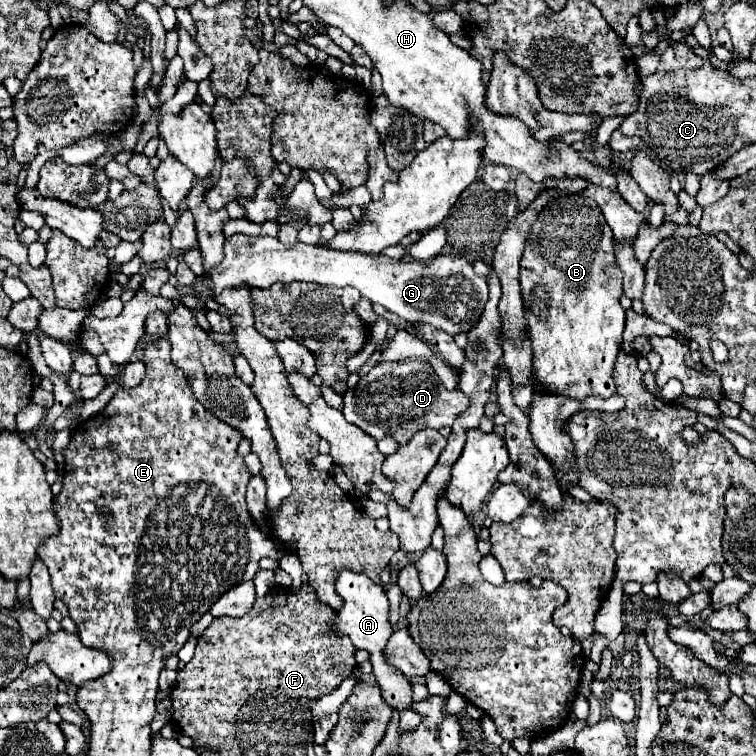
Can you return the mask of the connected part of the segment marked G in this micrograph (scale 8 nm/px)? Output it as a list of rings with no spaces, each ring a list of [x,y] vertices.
[[[235,234],[225,242],[225,258],[221,264],[217,264],[211,270],[211,278],[215,280],[215,290],[209,288],[209,278],[201,276],[195,280],[195,284],[191,286],[177,286],[177,292],[181,296],[187,294],[195,294],[195,290],[201,292],[199,300],[205,302],[207,296],[215,296],[219,294],[223,288],[227,286],[239,286],[239,284],[249,284],[251,288],[269,288],[275,282],[283,282],[283,284],[291,284],[295,280],[303,280],[303,282],[315,282],[315,284],[323,284],[323,286],[353,286],[361,292],[363,298],[367,298],[373,304],[381,304],[385,306],[389,312],[395,312],[397,316],[401,316],[403,320],[411,320],[411,322],[423,322],[423,324],[431,324],[439,330],[445,330],[447,334],[459,334],[459,332],[469,332],[477,326],[481,312],[485,308],[487,296],[489,296],[489,288],[487,282],[483,278],[479,278],[471,266],[471,262],[467,262],[461,256],[435,256],[427,262],[417,262],[417,260],[393,260],[387,258],[383,254],[359,254],[359,252],[339,252],[339,250],[331,250],[331,248],[321,248],[321,246],[309,246],[303,242],[295,242],[295,244],[283,244],[277,238],[269,238],[269,236],[243,236],[243,234]]]

